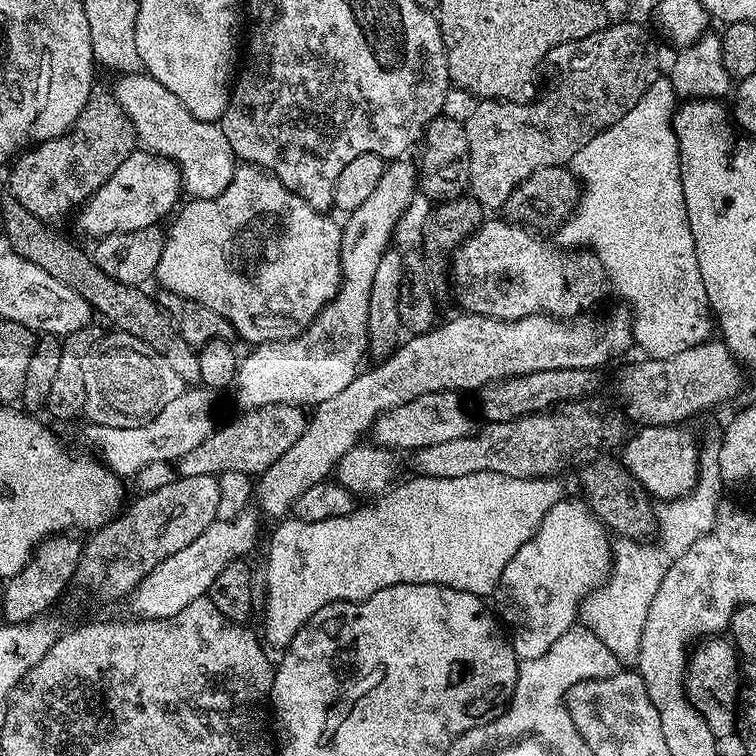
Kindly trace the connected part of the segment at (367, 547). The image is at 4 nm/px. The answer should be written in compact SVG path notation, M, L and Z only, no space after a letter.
M475 472L474 474L466 474L462 478L434 478L433 476L421 476L419 474L413 475L413 477L413 480L408 480L405 482L405 484L397 483L391 490L383 493L379 499L377 499L374 503L371 503L374 505L372 505L370 508L361 507L359 510L350 513L346 517L326 518L325 521L318 522L306 522L295 518L284 518L281 519L279 523L277 523L280 525L278 525L277 528L273 530L272 541L270 541L268 544L268 573L266 573L264 576L264 636L262 632L262 640L269 649L277 648L277 650L283 650L287 648L288 643L294 638L294 634L298 634L298 630L302 630L302 626L306 622L310 622L310 618L314 618L314 614L318 614L318 610L322 610L322 606L333 604L339 600L365 600L366 598L370 598L370 594L374 594L383 588L389 588L395 584L441 584L447 588L469 592L470 594L474 594L475 596L481 598L491 597L493 590L496 589L496 583L502 574L502 570L506 570L506 562L510 562L510 558L514 558L514 554L518 554L520 547L523 546L524 543L527 542L527 540L530 539L532 535L534 535L534 533L536 533L536 527L538 527L542 522L542 518L546 514L546 510L550 510L550 506L554 506L554 502L558 502L562 498L559 482L556 481L556 478L549 478L546 476L527 476L526 478L514 478L513 476L507 476L506 474L496 474L494 472Z

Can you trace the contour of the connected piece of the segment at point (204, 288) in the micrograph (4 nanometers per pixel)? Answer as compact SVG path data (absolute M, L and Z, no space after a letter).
M241 163L236 169L234 178L230 182L230 186L226 186L226 190L222 190L222 194L218 194L214 198L206 198L205 200L189 199L188 205L184 209L181 207L175 213L176 221L172 224L172 229L167 229L167 240L178 240L180 248L184 244L192 244L194 236L208 236L212 240L228 240L228 248L224 246L224 250L230 250L230 240L234 238L236 244L236 260L161 260L156 267L155 279L160 280L160 288L185 296L186 298L194 298L194 302L202 302L202 306L210 306L210 310L214 310L214 314L222 314L222 318L226 318L232 324L233 333L237 337L241 336L244 340L249 340L249 345L255 346L263 344L265 340L275 340L277 338L287 338L289 336L299 336L305 328L311 324L326 304L329 304L336 292L340 289L340 251L342 250L342 228L339 223L335 224L331 220L331 215L314 210L314 206L310 206L298 194L294 194L286 186L282 186L282 182L278 182L276 176L271 176L269 172L263 168L257 168L254 164Z

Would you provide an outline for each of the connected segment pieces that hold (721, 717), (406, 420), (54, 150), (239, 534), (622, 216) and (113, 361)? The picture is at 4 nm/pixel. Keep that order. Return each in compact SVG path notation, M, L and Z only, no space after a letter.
M708 638L695 645L694 651L688 657L688 701L696 707L698 714L702 714L706 726L710 726L710 730L717 738L724 738L736 732L736 713L741 687L742 660L731 639Z
M459 391L422 394L404 405L394 406L381 413L370 427L370 436L381 448L415 450L426 446L438 446L438 442L450 442L453 438L472 435L474 425L466 405L460 401Z
M96 90L86 102L82 114L78 114L78 118L64 133L44 140L15 157L11 165L12 173L8 176L8 188L19 207L25 208L40 221L51 222L50 220L66 215L68 211L71 213L79 209L80 205L98 190L98 186L102 186L102 182L106 182L106 178L110 178L110 174L114 174L114 170L118 170L118 166L122 166L122 162L126 162L126 158L130 158L130 154L137 151L137 148L134 126L116 101L115 95L111 91Z
M245 510L233 520L215 520L190 546L178 550L178 554L170 554L132 591L130 603L137 617L146 620L165 620L185 606L190 606L198 598L208 596L214 586L214 578L230 562L245 559L256 544L256 516L252 510Z
M658 78L642 94L638 103L630 109L618 122L614 122L605 132L599 132L578 154L574 154L571 162L572 173L577 181L582 185L582 195L572 213L558 229L560 235L559 243L568 250L591 250L604 263L604 271L607 279L616 287L619 299L632 308L633 315L633 338L637 345L641 344L645 348L645 353L673 354L684 351L690 347L696 347L708 340L714 332L714 317L712 307L708 305L708 295L706 286L702 282L702 270L698 270L698 254L694 250L694 234L690 230L690 218L686 214L686 202L682 194L682 174L680 173L680 151L676 135L672 129L672 118L676 114L678 107L678 97L676 91L672 89L671 79Z
M117 330L109 331L110 334L101 335L100 341L86 358L86 402L84 412L87 419L94 424L102 426L118 426L129 428L153 420L169 402L174 402L178 394L184 391L186 385L174 372L164 358L129 332Z

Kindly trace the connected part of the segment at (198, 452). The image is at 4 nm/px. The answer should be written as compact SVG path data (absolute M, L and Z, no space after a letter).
M275 404L274 406L262 406L245 411L244 416L230 424L217 427L190 454L186 454L178 462L178 472L180 476L197 476L206 474L207 476L220 477L223 472L246 472L249 474L259 474L266 471L298 438L302 438L304 425L306 423L306 412L303 407L294 404Z

